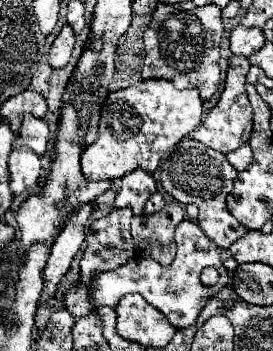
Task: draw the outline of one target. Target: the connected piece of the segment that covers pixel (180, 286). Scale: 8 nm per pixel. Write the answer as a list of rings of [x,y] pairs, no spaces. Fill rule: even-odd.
[[[182,220],[176,226],[176,258],[172,260],[170,266],[162,266],[156,260],[128,260],[124,266],[118,266],[114,270],[96,270],[94,278],[90,284],[84,282],[76,282],[72,286],[64,288],[64,306],[66,310],[72,314],[72,318],[82,318],[88,314],[90,308],[94,306],[116,306],[118,300],[124,294],[132,294],[138,292],[146,302],[150,302],[156,310],[160,310],[168,322],[176,328],[186,328],[192,326],[206,300],[210,296],[214,296],[218,290],[222,290],[228,284],[228,270],[222,266],[220,260],[220,248],[200,230],[200,226],[196,226],[196,222],[192,220]],[[206,266],[214,266],[220,272],[220,280],[216,286],[202,286],[200,282],[200,272]]]

